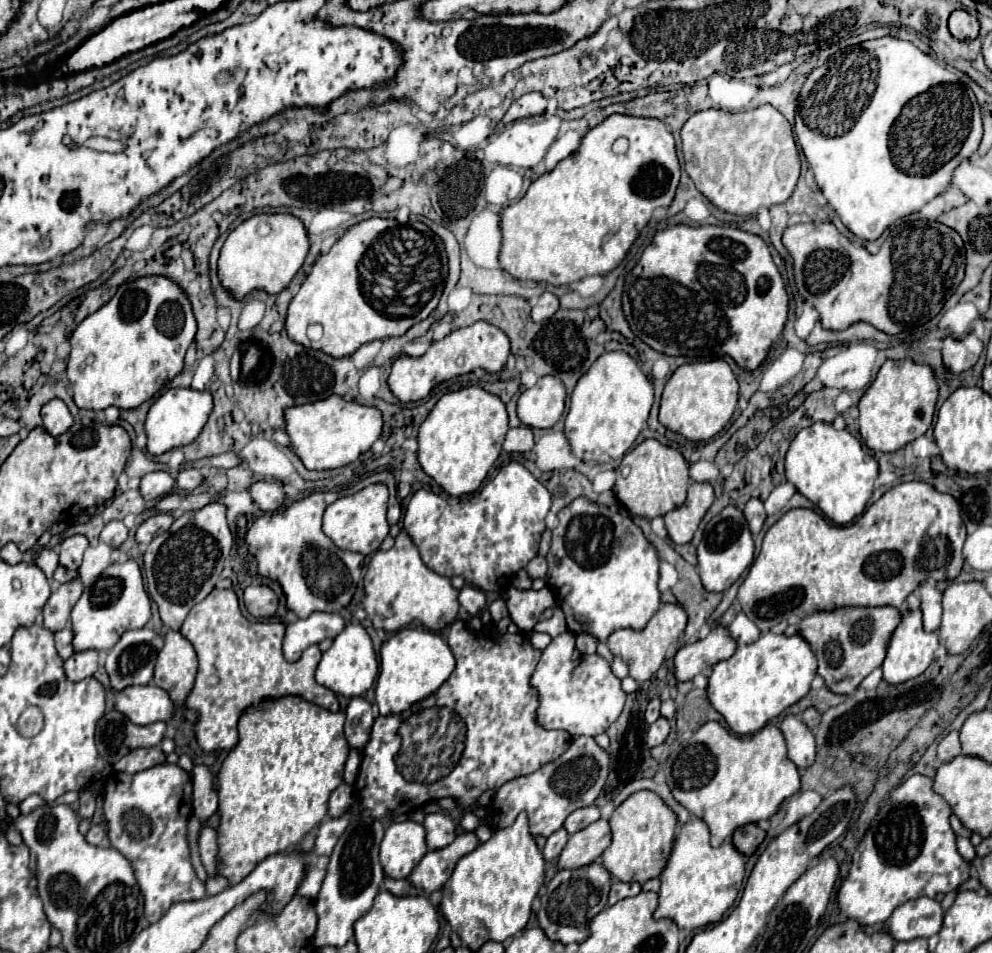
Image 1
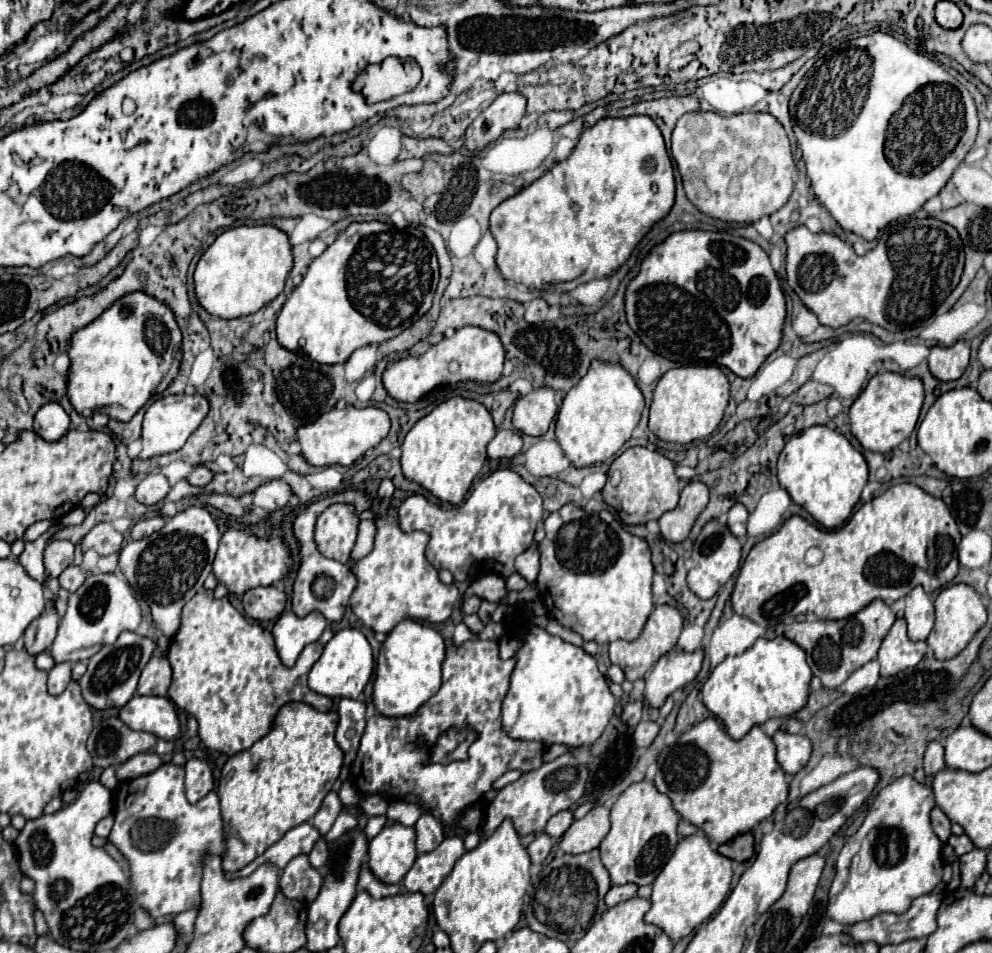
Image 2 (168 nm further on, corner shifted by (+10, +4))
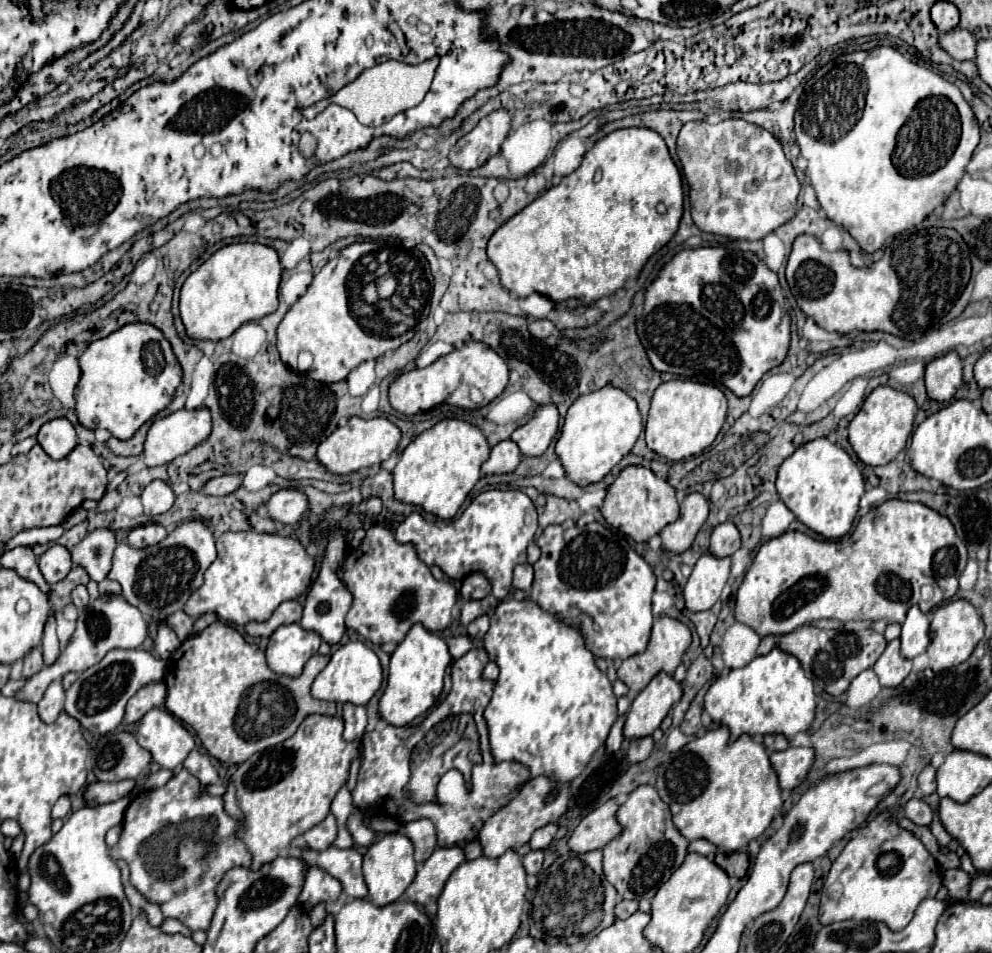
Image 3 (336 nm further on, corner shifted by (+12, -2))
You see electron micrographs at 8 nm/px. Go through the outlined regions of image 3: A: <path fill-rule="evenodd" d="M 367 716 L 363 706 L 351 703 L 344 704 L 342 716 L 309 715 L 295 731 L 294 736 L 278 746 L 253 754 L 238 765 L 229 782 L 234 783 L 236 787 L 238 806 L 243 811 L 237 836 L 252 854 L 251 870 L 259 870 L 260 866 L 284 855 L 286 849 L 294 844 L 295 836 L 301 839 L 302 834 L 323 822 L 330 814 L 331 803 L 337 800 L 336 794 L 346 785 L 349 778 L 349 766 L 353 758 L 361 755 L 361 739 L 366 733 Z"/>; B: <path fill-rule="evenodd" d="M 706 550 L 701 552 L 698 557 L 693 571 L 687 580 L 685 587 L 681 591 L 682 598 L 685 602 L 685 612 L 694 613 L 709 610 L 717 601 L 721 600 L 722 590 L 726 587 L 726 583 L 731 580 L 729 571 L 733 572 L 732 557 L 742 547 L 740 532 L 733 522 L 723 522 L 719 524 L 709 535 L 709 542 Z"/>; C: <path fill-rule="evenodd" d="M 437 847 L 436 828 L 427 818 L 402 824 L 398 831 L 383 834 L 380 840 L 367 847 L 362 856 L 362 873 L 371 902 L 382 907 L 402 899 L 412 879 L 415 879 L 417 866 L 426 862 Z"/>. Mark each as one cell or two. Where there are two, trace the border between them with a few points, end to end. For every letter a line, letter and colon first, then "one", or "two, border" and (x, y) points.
A: two, border (342, 716), (342, 735), (348, 740), (360, 740)
B: two, border (706, 550), (717, 557), (730, 557)
C: two, border (398, 831), (410, 841), (413, 847), (413, 858), (417, 865)

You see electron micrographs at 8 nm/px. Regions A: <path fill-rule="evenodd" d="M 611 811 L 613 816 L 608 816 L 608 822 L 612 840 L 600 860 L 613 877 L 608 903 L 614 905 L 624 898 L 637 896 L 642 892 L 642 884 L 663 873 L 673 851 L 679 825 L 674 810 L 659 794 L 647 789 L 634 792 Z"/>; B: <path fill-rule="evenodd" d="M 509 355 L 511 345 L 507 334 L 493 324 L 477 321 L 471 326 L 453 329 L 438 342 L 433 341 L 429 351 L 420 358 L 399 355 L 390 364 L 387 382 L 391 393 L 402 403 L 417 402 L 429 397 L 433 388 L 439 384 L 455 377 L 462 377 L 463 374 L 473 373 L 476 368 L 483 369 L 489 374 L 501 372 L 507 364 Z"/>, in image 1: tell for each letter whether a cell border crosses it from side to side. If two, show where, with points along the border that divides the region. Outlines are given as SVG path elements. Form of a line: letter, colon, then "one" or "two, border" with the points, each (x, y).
A: two, border (613, 878), (626, 882), (633, 880), (641, 885)
B: one

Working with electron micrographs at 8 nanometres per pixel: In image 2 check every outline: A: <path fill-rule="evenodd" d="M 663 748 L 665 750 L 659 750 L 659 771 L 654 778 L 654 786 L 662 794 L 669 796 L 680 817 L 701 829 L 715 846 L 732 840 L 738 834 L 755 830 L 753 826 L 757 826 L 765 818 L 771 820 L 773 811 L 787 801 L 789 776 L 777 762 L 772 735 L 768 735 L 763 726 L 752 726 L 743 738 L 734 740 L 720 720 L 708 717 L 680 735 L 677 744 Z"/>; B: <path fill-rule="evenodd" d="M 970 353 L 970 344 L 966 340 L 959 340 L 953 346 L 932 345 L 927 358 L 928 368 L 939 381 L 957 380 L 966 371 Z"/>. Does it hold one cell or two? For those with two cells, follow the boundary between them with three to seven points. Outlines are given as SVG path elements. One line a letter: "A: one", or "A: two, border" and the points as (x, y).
A: one
B: one

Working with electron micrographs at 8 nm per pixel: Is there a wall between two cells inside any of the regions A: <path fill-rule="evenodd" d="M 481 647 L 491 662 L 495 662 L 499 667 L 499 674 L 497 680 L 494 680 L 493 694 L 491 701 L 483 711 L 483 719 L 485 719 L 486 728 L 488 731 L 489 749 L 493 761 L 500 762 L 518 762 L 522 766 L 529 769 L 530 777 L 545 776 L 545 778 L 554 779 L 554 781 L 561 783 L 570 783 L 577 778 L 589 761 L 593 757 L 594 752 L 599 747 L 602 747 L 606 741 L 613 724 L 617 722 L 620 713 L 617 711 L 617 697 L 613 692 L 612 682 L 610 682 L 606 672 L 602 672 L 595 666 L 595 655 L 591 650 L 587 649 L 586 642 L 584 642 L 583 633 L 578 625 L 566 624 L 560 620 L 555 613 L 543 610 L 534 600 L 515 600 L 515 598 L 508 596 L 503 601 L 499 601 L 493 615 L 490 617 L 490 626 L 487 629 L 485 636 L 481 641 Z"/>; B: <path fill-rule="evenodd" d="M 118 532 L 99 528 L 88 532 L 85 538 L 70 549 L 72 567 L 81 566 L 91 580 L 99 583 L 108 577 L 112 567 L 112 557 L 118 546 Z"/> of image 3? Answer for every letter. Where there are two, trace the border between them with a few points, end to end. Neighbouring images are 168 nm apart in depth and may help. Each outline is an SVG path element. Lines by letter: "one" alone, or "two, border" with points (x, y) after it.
A: one
B: one

